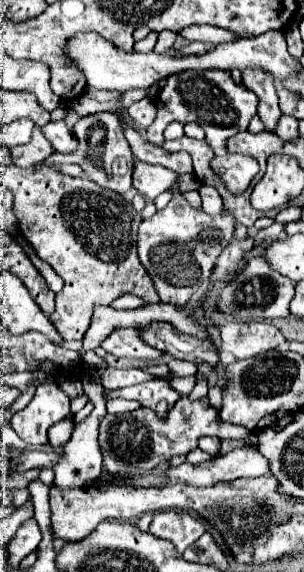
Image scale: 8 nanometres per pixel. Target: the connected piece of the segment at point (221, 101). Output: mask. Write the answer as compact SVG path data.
M219 69L183 71L169 77L165 89L161 89L157 97L157 117L153 125L147 127L147 139L155 145L161 145L167 123L171 121L187 123L187 121L199 119L195 123L205 129L205 135L207 135L205 141L213 147L213 151L221 151L221 147L225 147L229 137L233 137L235 133L247 131L251 119L256 114L254 93L243 84L233 83L229 71L219 71Z

